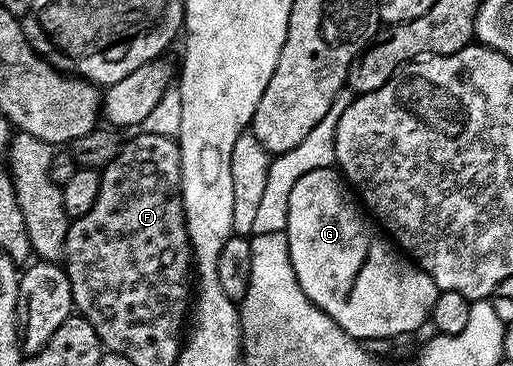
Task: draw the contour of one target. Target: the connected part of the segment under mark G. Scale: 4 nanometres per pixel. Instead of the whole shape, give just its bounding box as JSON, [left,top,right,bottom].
[284,167,439,340]

